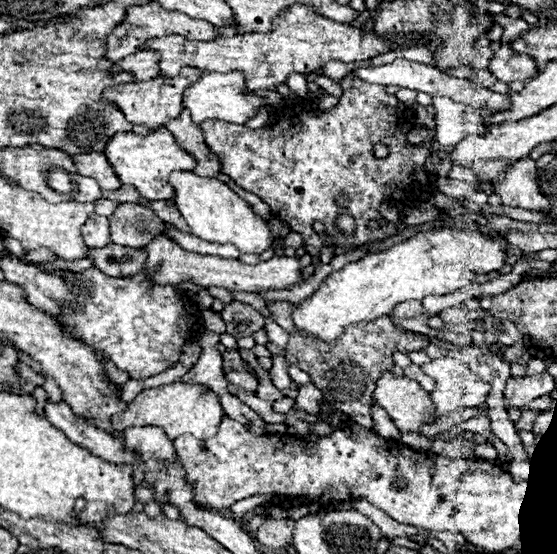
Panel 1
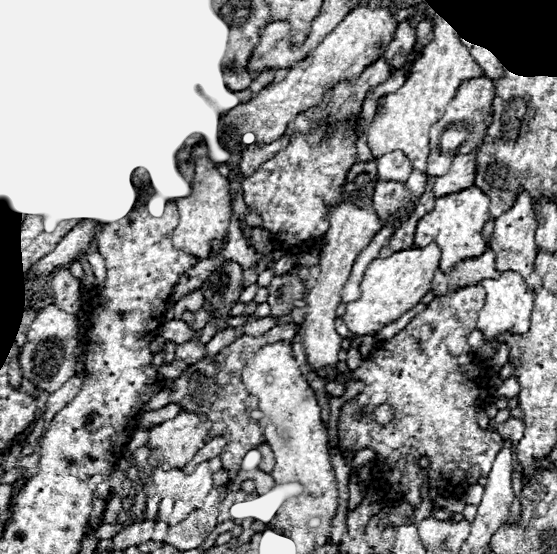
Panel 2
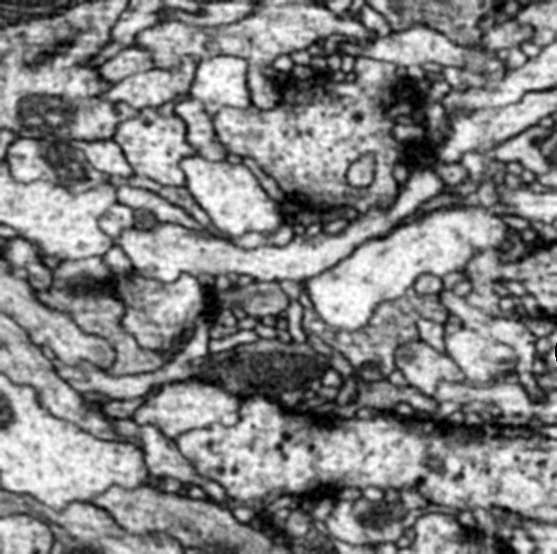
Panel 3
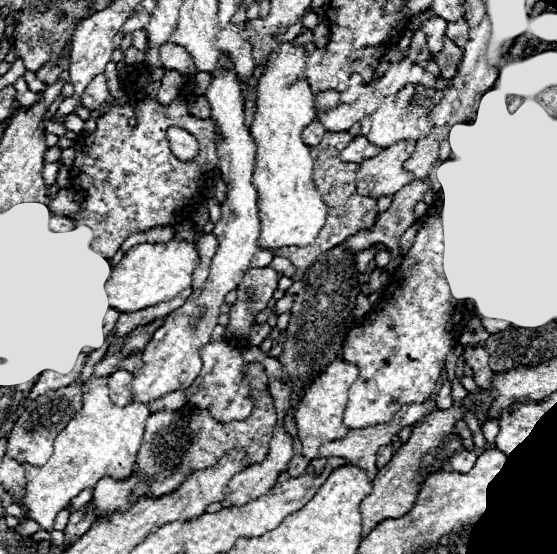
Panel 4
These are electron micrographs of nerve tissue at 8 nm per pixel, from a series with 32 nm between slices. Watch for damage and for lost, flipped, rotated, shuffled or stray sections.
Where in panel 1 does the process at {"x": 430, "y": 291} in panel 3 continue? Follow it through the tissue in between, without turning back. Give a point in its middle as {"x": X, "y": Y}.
{"x": 410, "y": 310}

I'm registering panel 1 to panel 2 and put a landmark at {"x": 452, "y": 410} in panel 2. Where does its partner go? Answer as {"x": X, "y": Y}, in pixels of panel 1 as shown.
{"x": 327, "y": 133}

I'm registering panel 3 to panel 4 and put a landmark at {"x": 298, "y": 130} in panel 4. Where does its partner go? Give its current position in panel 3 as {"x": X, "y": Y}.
{"x": 424, "y": 268}

